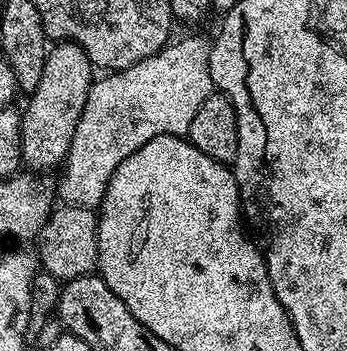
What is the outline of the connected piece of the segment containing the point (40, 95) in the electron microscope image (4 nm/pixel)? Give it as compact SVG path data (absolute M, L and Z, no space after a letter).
M62 41L49 48L46 67L42 67L42 80L27 98L28 110L25 108L20 115L23 164L32 168L29 170L44 171L40 169L52 169L55 165L60 167L67 162L93 80L92 60L80 45Z

